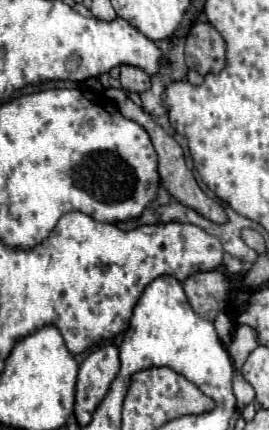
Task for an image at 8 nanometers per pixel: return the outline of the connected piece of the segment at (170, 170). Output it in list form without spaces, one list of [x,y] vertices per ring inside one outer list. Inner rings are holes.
[[[106,89],[106,95],[108,95],[112,101],[116,101],[118,109],[120,109],[120,113],[122,113],[124,117],[128,117],[130,121],[136,121],[138,125],[142,125],[142,127],[148,131],[148,135],[150,135],[150,139],[152,139],[152,145],[154,145],[154,149],[156,149],[156,155],[158,155],[158,175],[160,175],[160,183],[168,189],[168,193],[170,193],[176,201],[180,201],[182,205],[186,205],[186,207],[198,211],[200,215],[204,215],[206,219],[210,219],[210,221],[214,221],[214,223],[226,223],[226,213],[224,213],[222,205],[220,205],[218,201],[214,201],[214,199],[210,199],[210,197],[204,195],[204,191],[198,187],[198,183],[196,183],[192,171],[186,167],[186,163],[184,163],[184,153],[182,153],[182,147],[178,145],[178,141],[176,141],[172,135],[168,135],[142,107],[134,105],[122,89]]]

